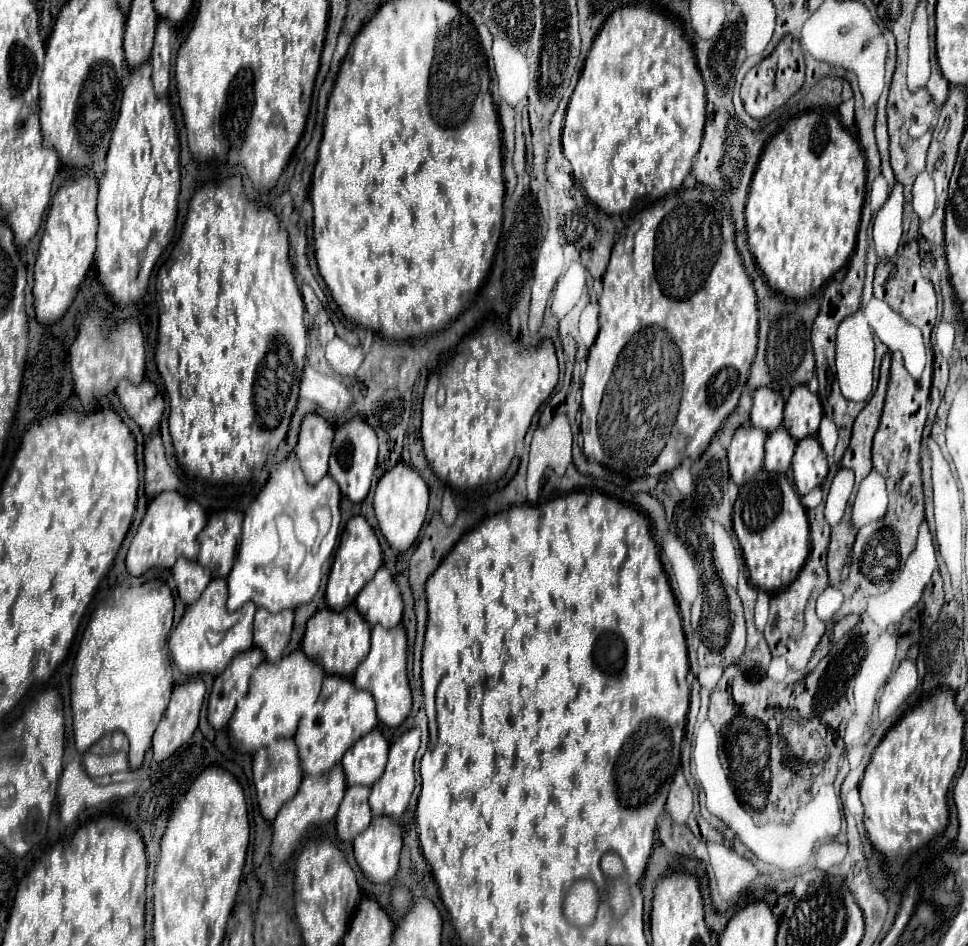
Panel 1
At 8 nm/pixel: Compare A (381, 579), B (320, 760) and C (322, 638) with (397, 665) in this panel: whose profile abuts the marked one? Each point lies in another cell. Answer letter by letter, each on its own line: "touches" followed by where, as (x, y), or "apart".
A: touches (385, 626)
B: touches (372, 696)
C: touches (366, 655)

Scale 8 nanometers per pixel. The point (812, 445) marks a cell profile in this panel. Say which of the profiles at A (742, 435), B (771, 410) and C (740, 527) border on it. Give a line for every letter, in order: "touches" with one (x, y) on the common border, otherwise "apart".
A: apart
B: apart
C: touches (796, 490)

